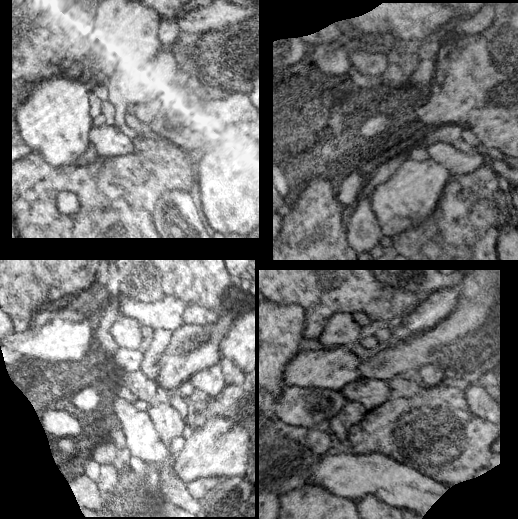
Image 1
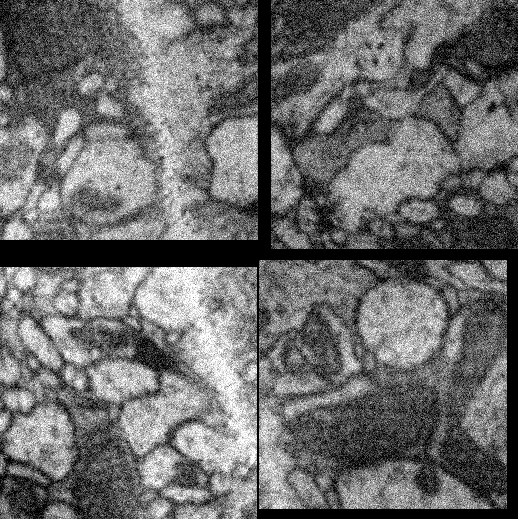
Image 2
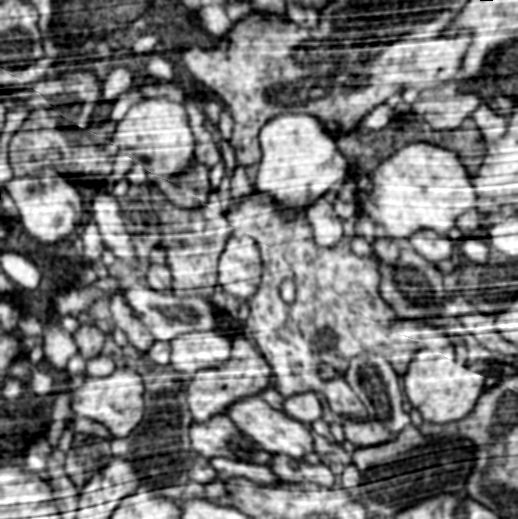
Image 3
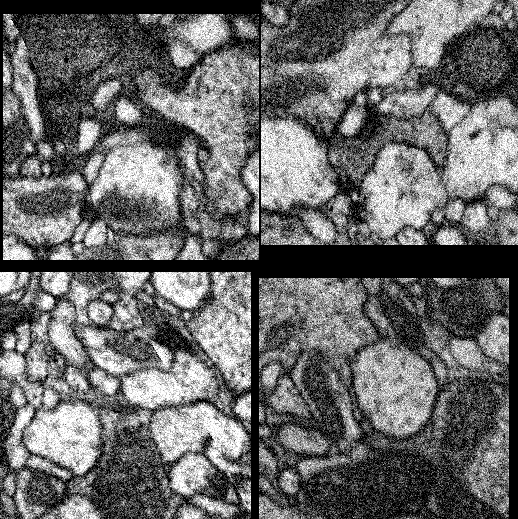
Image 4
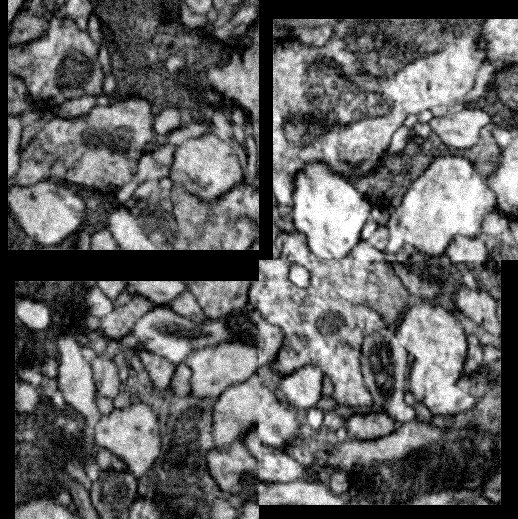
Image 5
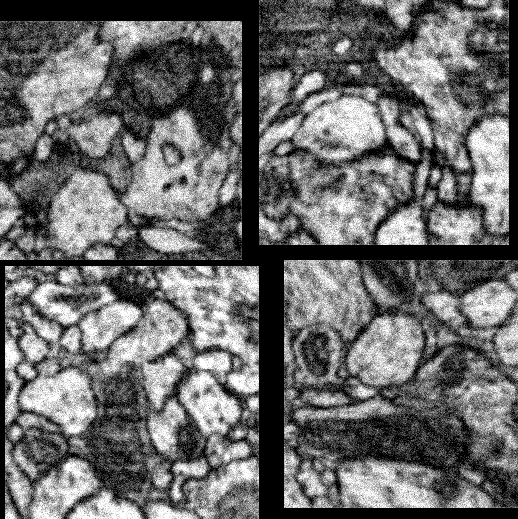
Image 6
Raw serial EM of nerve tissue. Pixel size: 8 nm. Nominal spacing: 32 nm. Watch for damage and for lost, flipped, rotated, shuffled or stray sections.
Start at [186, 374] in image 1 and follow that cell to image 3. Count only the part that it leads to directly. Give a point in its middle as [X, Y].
[166, 317]

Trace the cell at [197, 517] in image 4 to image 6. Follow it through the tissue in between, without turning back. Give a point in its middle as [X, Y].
[161, 478]

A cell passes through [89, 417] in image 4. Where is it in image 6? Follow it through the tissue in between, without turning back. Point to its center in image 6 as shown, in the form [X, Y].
[64, 399]

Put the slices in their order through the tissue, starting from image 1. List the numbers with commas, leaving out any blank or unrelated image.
1, 5, 6, 3, 2, 4

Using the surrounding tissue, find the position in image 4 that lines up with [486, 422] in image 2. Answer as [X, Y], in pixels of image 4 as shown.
[482, 480]

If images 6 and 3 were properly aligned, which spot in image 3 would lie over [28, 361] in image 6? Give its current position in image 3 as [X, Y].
[81, 359]

